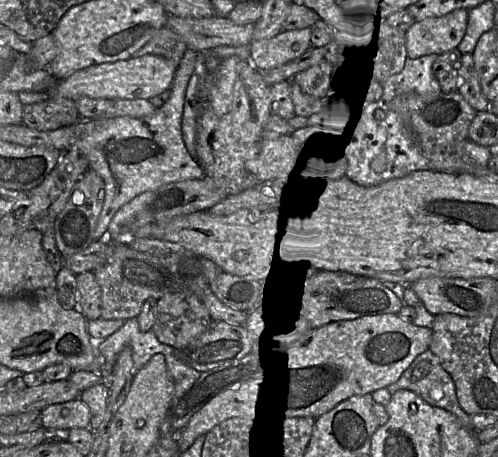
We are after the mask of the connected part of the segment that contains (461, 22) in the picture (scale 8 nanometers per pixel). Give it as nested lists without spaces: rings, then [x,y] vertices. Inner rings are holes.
[[[459,8],[441,17],[415,21],[405,32],[407,57],[439,56],[457,48],[466,32],[468,11]]]

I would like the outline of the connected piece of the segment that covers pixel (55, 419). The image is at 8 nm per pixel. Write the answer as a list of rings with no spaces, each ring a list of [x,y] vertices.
[[[80,398],[50,405],[40,413],[45,430],[90,427],[90,409]]]

